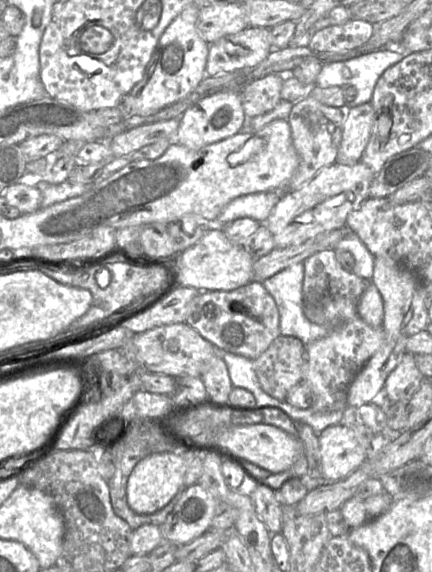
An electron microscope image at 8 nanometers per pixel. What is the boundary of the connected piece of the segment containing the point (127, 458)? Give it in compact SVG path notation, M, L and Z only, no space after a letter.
M142 421L134 425L128 432L127 436L112 450L115 473L114 476L108 481L111 504L115 513L124 519L133 530L136 530L138 527L144 524L162 526L186 489L185 485L183 484L175 497L165 507L153 514L137 514L130 508L127 498L127 484L130 474L139 461L151 454L161 452L181 453L181 449L169 442L161 434L158 428Z

